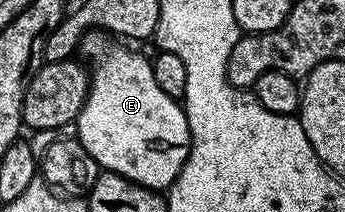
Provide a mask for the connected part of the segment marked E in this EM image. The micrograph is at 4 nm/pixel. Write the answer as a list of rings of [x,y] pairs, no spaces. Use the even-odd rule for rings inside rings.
[[[101,30],[87,32],[83,36],[80,52],[90,59],[90,92],[76,121],[76,139],[82,143],[84,150],[88,150],[88,154],[92,154],[92,158],[96,158],[99,169],[120,174],[145,188],[166,190],[180,174],[190,153],[186,110],[179,101],[168,98],[168,94],[156,86],[150,60],[130,48],[133,47],[111,38]]]

